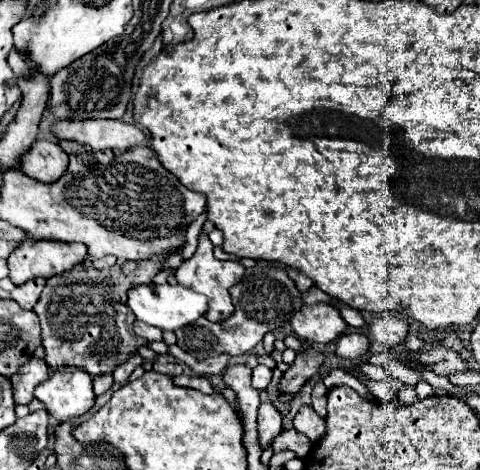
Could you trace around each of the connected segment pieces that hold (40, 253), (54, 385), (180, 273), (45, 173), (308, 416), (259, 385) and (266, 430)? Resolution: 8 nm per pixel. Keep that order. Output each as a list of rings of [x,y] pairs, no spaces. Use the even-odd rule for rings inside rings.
[[[26,239],[10,257],[8,269],[14,285],[22,285],[30,279],[50,279],[62,271],[86,259],[84,243],[58,243],[58,241],[36,241]]]
[[[80,369],[52,371],[48,381],[36,387],[34,397],[44,403],[44,407],[56,417],[58,423],[72,421],[74,417],[86,413],[96,399],[92,377]]]
[[[202,231],[198,237],[198,249],[196,253],[186,259],[178,269],[176,269],[176,281],[188,289],[194,289],[196,293],[202,293],[208,297],[208,313],[206,317],[210,321],[224,321],[234,313],[234,305],[232,305],[232,297],[230,297],[230,287],[238,285],[242,281],[244,275],[244,267],[238,261],[220,261],[214,257],[212,253],[212,243],[208,239],[208,235]]]
[[[36,141],[30,151],[22,157],[20,171],[36,181],[52,183],[58,181],[68,167],[68,155],[58,143]]]
[[[306,405],[306,407],[300,407],[300,411],[296,413],[294,429],[304,433],[310,441],[316,443],[316,439],[320,439],[320,435],[326,433],[326,423],[322,417],[316,415],[316,411],[310,405]]]
[[[258,365],[252,371],[252,387],[254,389],[266,389],[272,381],[272,371],[266,365]]]
[[[262,403],[258,409],[258,445],[266,451],[272,441],[282,433],[280,413],[270,403]]]

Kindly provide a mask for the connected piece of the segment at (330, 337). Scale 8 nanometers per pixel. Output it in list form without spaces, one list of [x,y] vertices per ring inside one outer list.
[[[328,303],[304,305],[300,313],[294,313],[290,325],[300,339],[312,343],[334,341],[346,329],[346,321],[340,317],[340,311]]]

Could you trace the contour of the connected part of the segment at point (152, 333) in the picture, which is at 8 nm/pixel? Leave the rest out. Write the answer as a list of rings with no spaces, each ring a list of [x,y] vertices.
[[[142,321],[134,323],[134,331],[136,331],[136,335],[140,335],[140,337],[144,337],[148,341],[160,341],[162,339],[162,331],[160,329],[156,329],[152,325],[144,325]]]

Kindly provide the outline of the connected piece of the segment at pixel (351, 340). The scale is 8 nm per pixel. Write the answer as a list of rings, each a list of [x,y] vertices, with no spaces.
[[[344,333],[336,341],[336,353],[344,359],[358,359],[368,351],[368,339],[360,333]]]

